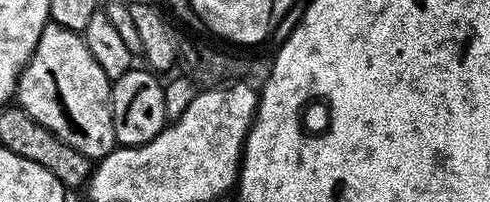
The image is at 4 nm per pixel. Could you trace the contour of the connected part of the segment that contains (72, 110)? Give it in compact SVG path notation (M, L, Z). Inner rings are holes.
M50 25L39 36L39 44L29 63L17 78L18 99L25 98L23 108L43 128L55 132L63 144L71 144L83 156L100 160L117 146L115 124L111 112L111 80L95 64L95 56L87 48L84 37L72 30Z

